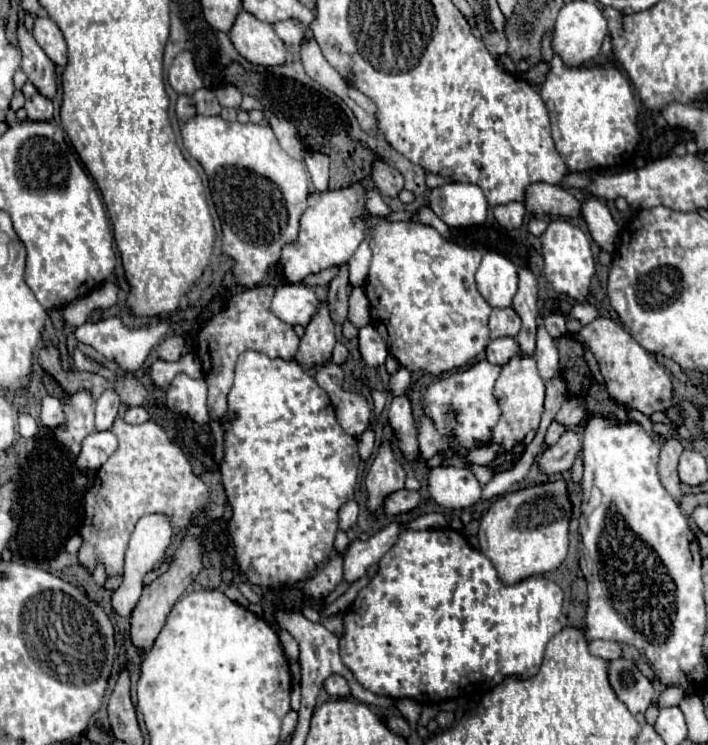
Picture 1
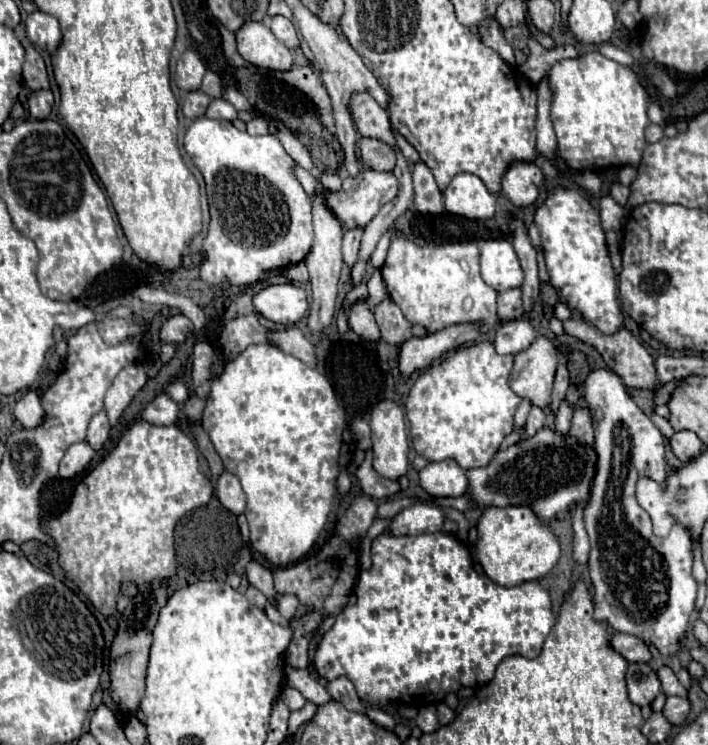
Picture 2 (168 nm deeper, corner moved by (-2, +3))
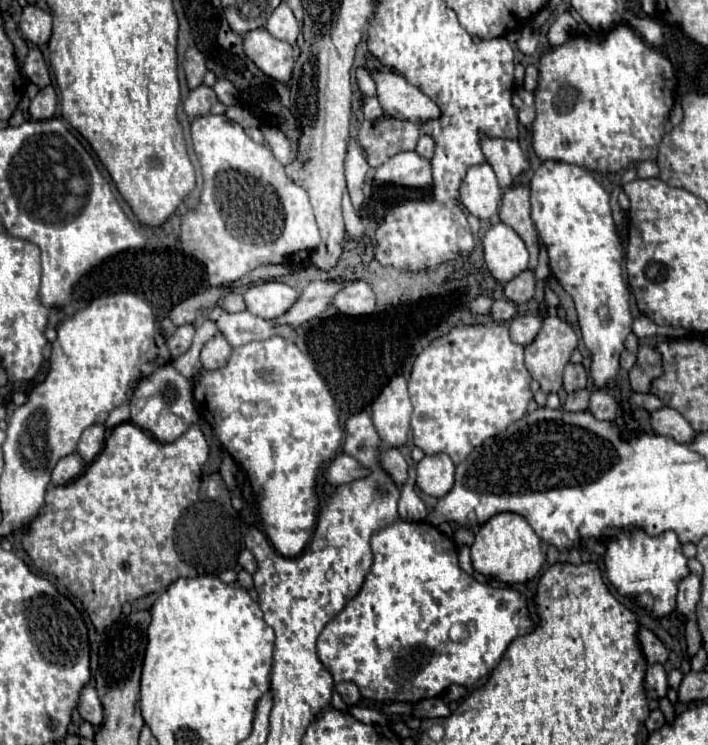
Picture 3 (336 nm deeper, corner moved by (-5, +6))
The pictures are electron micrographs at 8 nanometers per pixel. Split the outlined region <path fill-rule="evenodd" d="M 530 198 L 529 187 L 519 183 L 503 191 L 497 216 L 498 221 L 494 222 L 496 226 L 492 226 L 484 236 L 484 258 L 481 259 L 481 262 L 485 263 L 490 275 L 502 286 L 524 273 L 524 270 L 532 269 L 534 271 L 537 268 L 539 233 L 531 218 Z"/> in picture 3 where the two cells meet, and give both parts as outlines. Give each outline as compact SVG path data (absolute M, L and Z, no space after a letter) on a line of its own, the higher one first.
M519 183L512 185L503 191L497 220L510 226L522 238L529 253L529 269L534 271L537 268L537 258L539 257L539 233L531 218L530 198L529 187Z
M501 221L494 223L496 226L492 226L484 236L484 258L481 262L503 286L529 269L529 253L522 238L510 226Z

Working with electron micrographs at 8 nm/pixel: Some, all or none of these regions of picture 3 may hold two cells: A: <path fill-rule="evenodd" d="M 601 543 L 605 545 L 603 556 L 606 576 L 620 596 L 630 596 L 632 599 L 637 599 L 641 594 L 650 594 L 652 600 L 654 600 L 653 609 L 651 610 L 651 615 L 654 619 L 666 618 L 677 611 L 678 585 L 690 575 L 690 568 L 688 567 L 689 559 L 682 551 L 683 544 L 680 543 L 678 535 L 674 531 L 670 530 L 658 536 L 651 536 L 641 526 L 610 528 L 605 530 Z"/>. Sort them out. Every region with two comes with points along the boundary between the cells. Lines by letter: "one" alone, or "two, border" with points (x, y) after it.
A: one

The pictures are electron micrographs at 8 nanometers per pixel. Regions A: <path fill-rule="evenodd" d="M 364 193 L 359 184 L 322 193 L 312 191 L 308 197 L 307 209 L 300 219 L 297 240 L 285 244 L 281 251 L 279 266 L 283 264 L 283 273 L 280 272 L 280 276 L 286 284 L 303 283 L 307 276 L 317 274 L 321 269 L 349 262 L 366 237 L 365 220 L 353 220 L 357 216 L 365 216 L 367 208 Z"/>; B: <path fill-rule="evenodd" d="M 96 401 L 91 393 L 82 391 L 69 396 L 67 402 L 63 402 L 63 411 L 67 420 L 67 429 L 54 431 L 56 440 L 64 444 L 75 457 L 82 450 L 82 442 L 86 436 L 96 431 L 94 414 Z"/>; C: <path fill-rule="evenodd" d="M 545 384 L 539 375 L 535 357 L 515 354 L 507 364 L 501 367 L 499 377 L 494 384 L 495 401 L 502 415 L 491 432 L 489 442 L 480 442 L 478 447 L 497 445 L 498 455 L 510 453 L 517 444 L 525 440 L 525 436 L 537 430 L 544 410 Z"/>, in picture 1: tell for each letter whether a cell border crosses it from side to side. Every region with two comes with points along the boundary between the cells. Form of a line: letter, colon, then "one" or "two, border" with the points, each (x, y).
A: one
B: one
C: one

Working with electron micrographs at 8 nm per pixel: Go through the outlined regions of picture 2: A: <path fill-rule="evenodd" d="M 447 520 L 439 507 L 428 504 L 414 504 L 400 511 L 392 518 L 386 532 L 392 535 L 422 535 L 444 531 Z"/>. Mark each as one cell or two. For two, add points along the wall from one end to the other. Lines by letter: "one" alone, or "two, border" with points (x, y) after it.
A: one

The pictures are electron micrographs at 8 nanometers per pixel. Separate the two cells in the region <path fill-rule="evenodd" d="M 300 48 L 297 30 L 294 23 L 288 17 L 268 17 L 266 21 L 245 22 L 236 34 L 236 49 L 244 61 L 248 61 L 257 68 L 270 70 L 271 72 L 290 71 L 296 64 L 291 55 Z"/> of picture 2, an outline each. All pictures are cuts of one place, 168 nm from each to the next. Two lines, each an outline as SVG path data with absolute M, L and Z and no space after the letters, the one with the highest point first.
M274 16L268 17L266 21L281 44L292 51L300 48L300 39L298 39L298 33L292 20L288 17Z
M267 21L245 22L236 34L236 49L244 61L271 72L290 71L294 51L281 44Z

